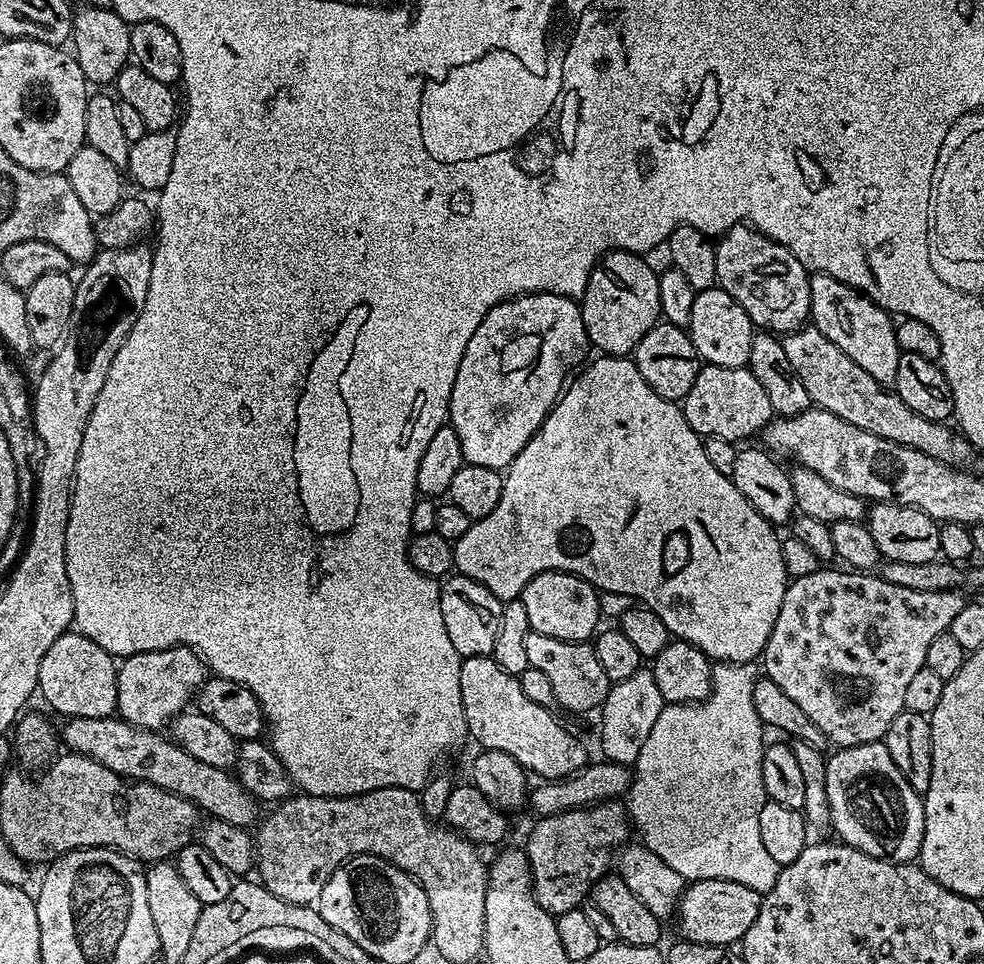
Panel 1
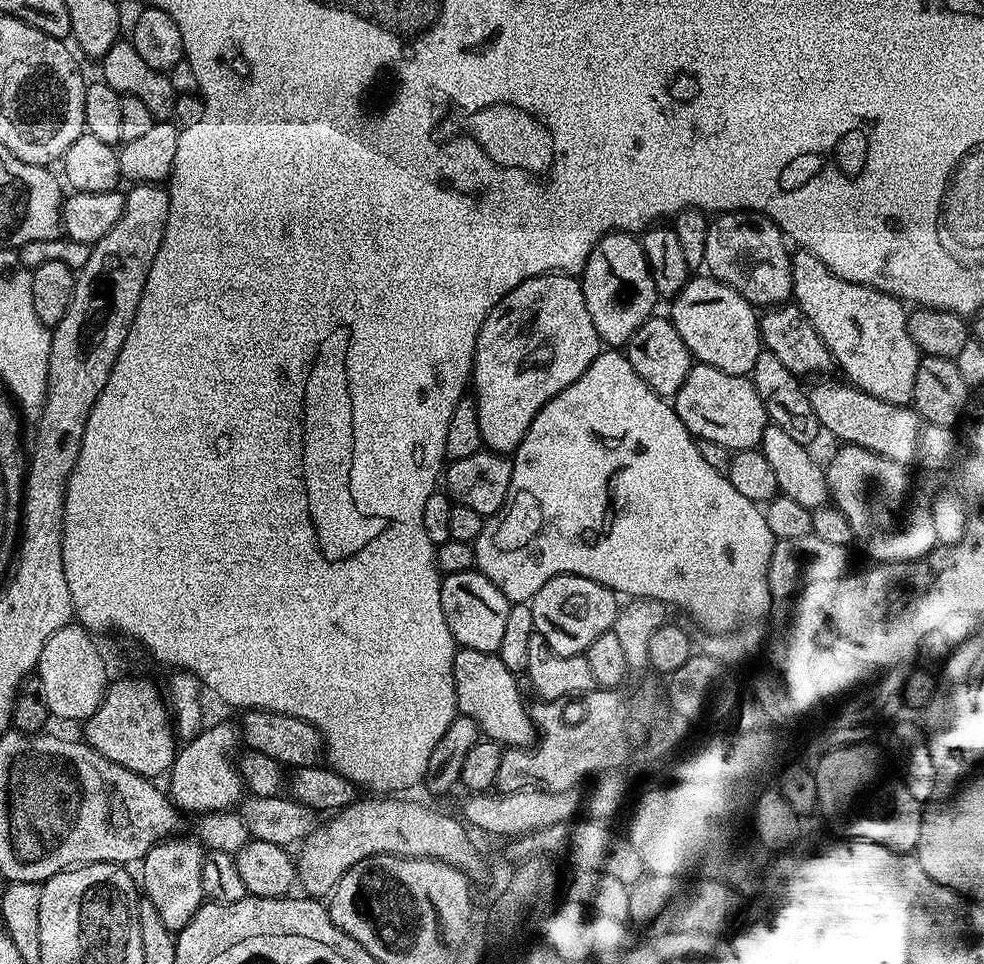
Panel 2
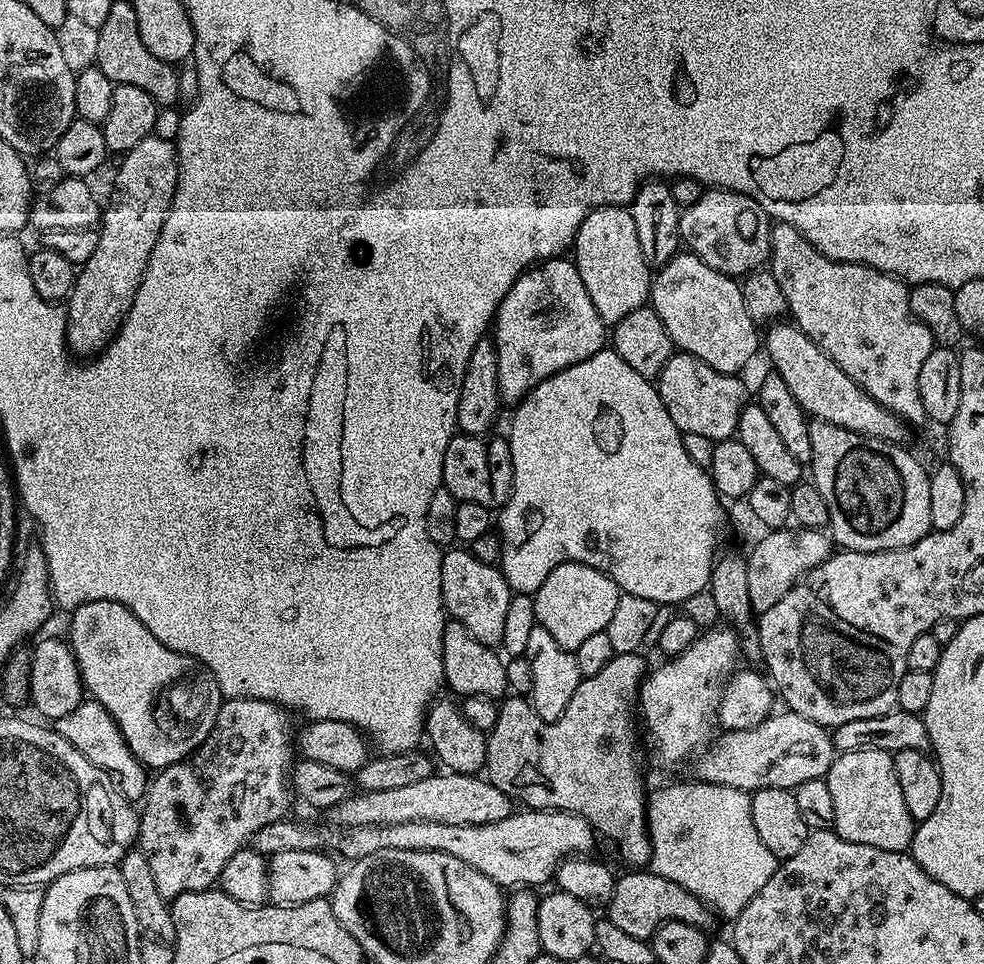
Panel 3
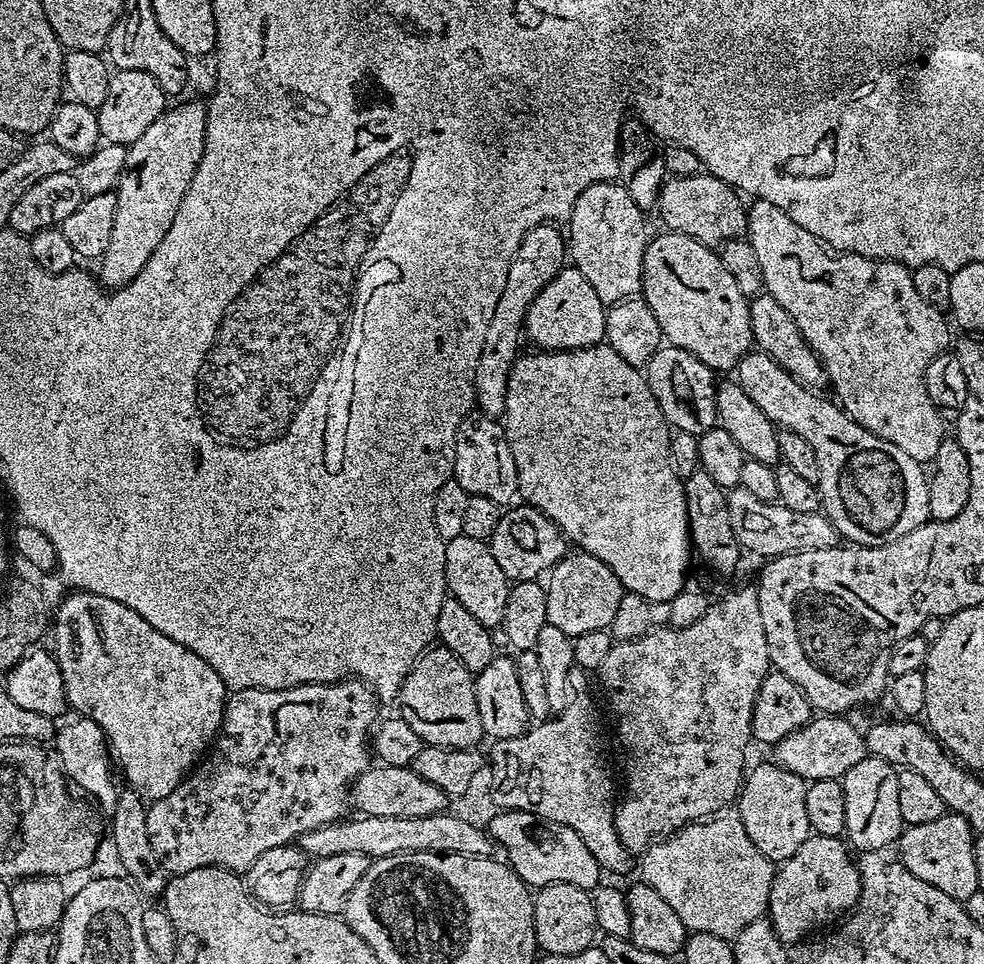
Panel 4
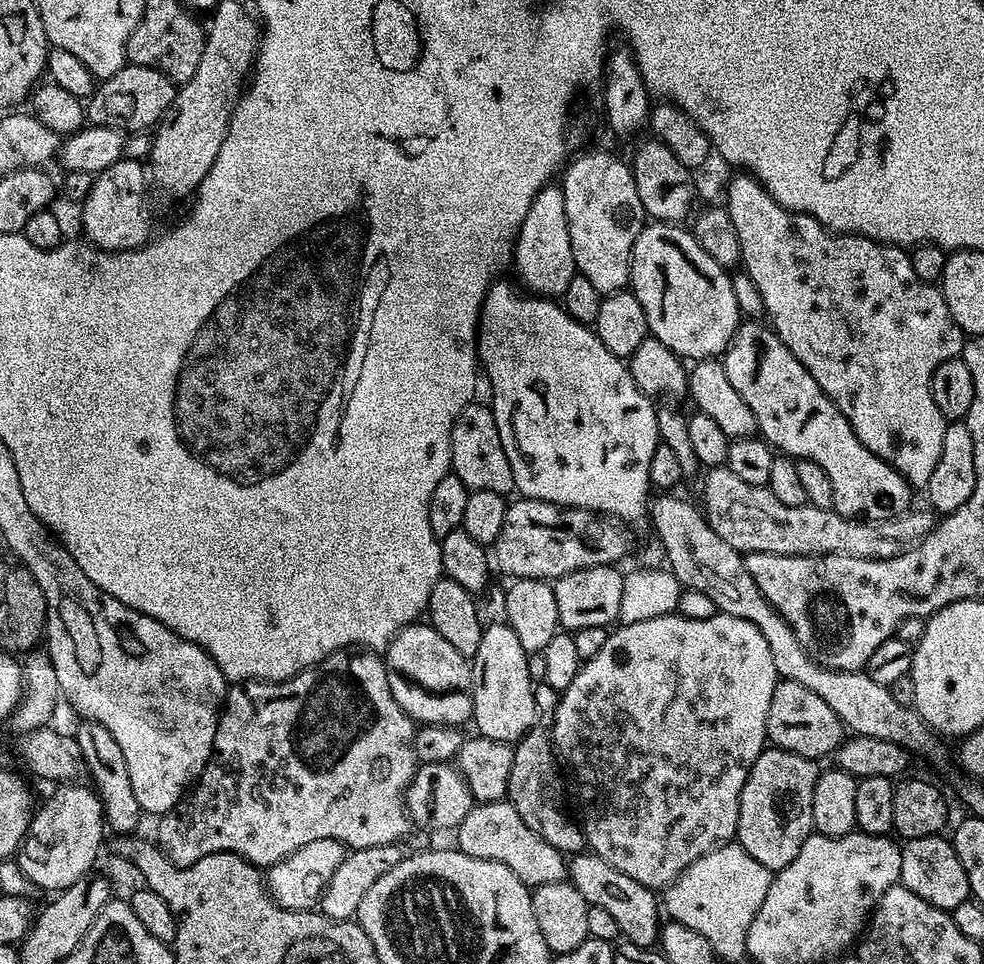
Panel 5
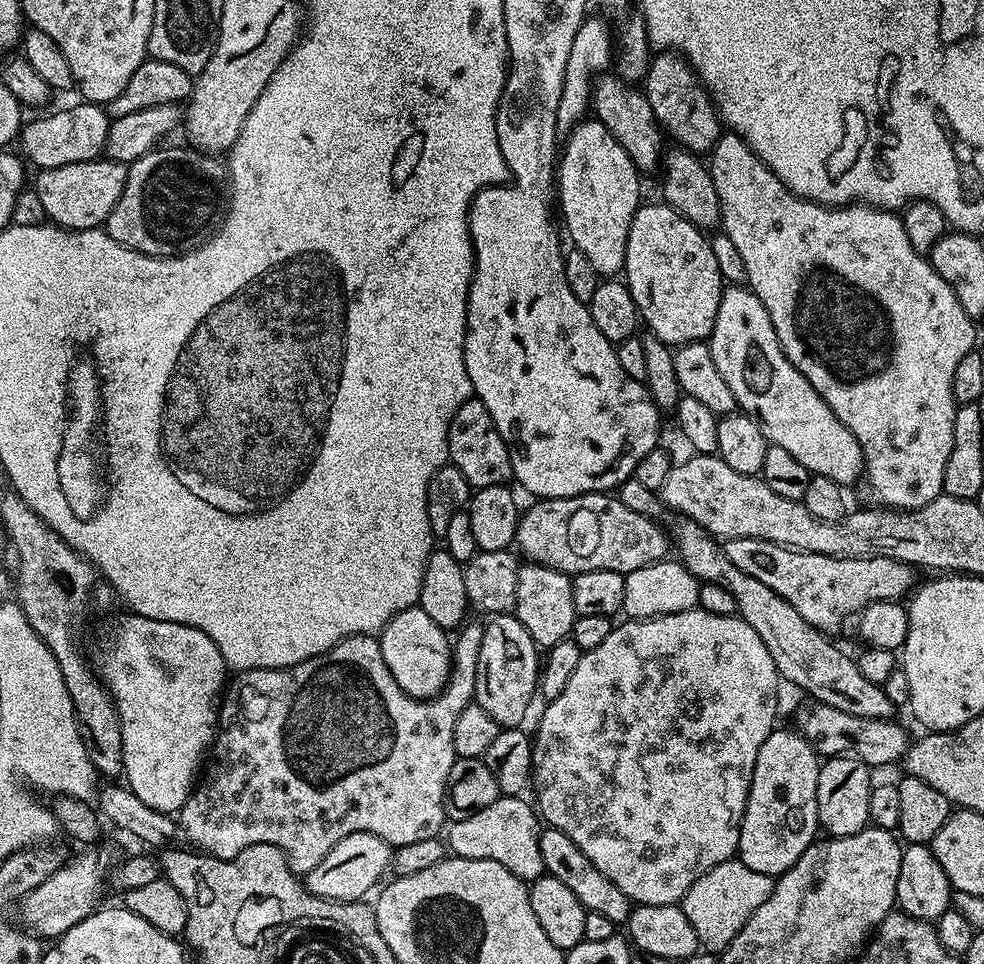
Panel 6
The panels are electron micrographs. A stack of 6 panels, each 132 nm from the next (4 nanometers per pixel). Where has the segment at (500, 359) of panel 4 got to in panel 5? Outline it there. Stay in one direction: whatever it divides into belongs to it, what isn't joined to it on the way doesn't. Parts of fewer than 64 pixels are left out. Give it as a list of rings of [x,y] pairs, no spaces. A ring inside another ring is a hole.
[[[550,182],[530,202],[526,218],[516,234],[514,265],[520,280],[532,294],[544,298],[560,298],[567,292],[570,282],[578,274],[574,250],[570,250],[570,226],[566,218],[566,198],[559,183]]]

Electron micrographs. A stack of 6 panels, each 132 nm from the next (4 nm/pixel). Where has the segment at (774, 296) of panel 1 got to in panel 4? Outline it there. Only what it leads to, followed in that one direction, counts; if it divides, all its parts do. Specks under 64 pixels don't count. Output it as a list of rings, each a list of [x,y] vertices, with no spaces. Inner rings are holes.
[[[716,176],[665,179],[656,208],[667,231],[686,234],[686,238],[694,238],[713,250],[728,240],[741,239],[748,231],[748,214],[741,193]]]

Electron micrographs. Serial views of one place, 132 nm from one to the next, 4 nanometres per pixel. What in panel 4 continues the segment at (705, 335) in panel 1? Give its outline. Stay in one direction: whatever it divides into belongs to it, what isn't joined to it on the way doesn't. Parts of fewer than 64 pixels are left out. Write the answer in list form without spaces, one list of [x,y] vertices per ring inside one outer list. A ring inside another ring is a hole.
[[[667,230],[661,233],[661,236],[653,235],[649,239],[642,262],[642,298],[650,306],[650,310],[654,310],[654,318],[658,318],[661,337],[671,347],[694,354],[706,367],[717,373],[724,372],[727,368],[735,369],[740,359],[747,356],[753,347],[748,313],[749,297],[738,290],[734,278],[730,278],[726,266],[722,266],[719,255],[713,249],[694,238],[686,238],[686,234]]]

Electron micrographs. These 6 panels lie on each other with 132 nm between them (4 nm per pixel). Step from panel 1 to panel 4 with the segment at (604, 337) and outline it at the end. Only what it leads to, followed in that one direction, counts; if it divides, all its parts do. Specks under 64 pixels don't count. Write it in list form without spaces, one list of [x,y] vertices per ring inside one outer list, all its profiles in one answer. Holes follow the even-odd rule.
[[[619,182],[590,186],[574,202],[574,210],[566,222],[566,248],[571,263],[594,286],[594,294],[602,298],[605,306],[641,295],[642,262],[650,239],[644,220],[646,214]]]

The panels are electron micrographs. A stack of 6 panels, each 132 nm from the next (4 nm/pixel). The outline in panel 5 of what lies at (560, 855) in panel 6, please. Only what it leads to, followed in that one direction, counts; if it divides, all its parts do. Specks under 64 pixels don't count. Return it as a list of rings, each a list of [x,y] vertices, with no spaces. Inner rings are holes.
[[[590,850],[577,852],[568,860],[567,879],[586,898],[589,906],[602,906],[608,911],[614,922],[618,922],[620,936],[634,946],[651,948],[659,941],[662,927],[662,908],[658,896],[653,889],[642,886],[642,882],[634,882],[622,870],[614,870],[610,862],[598,858]]]

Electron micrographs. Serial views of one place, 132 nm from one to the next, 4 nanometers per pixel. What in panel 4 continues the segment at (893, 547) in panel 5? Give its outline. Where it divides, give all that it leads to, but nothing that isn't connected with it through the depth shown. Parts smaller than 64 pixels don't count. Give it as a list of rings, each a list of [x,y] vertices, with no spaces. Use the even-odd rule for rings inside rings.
[[[741,487],[731,489],[727,493],[727,500],[734,538],[745,553],[753,552],[756,556],[771,558],[837,547],[836,527],[829,522],[823,511],[798,514],[794,510],[786,510],[786,506],[778,502],[762,502],[762,498],[754,498],[750,490]]]

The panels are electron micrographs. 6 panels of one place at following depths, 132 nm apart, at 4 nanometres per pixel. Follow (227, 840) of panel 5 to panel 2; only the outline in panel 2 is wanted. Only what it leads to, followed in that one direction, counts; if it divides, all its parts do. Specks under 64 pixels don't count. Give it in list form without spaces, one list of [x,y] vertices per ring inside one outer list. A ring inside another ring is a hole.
[[[216,724],[213,728],[205,727],[187,741],[188,744],[176,753],[170,771],[167,773],[166,792],[181,813],[222,812],[241,803],[246,789],[240,779],[240,769],[228,759],[232,751],[242,744],[242,736],[232,724]],[[179,836],[161,840],[160,843],[155,844],[144,855],[143,861],[139,865],[139,868],[141,867],[140,876],[138,872],[138,880],[142,885],[143,895],[150,902],[154,902],[154,910],[158,910],[158,915],[162,918],[162,923],[166,926],[166,930],[173,934],[184,929],[186,922],[190,922],[190,918],[194,918],[194,914],[206,900],[202,890],[202,862],[204,861],[205,849],[199,839],[192,838],[192,840],[187,840],[186,837]]]

